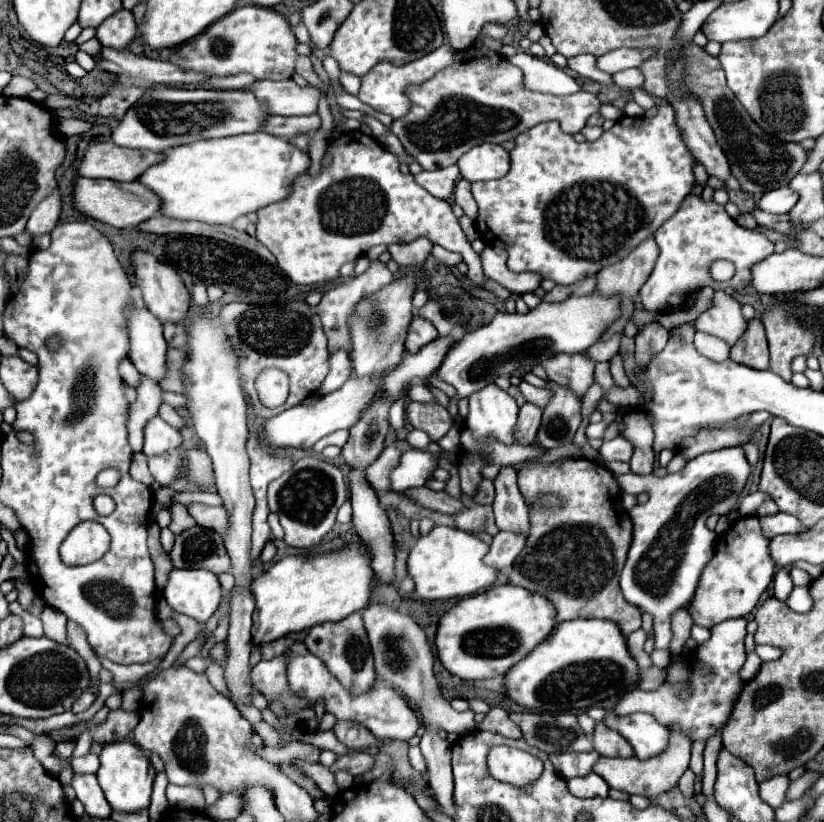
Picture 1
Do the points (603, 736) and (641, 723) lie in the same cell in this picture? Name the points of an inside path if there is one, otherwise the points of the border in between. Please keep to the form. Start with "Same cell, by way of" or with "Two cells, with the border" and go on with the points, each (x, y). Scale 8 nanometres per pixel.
Two cells, with the border (604, 721), (608, 728), (616, 730), (617, 733), (621, 734), (621, 737), (625, 738), (625, 741), (629, 742), (629, 745), (632, 745), (633, 755)

